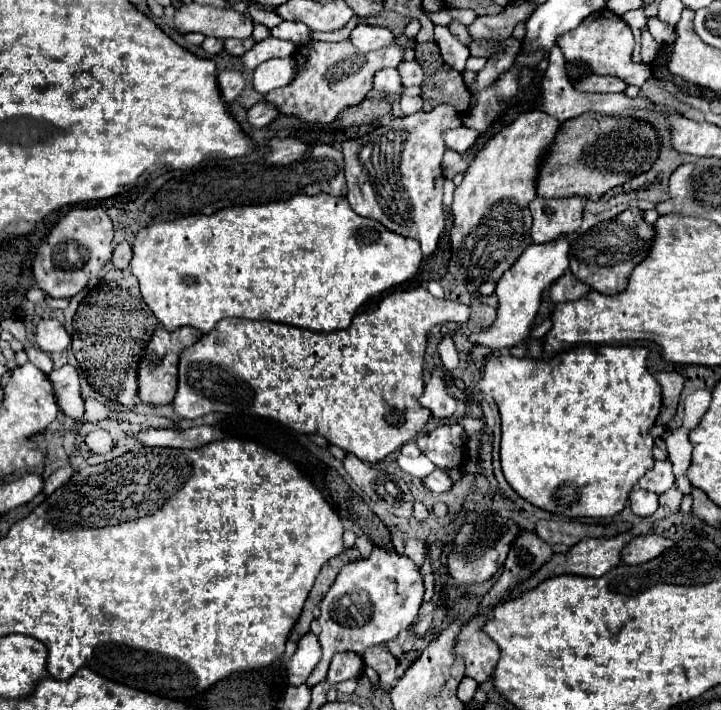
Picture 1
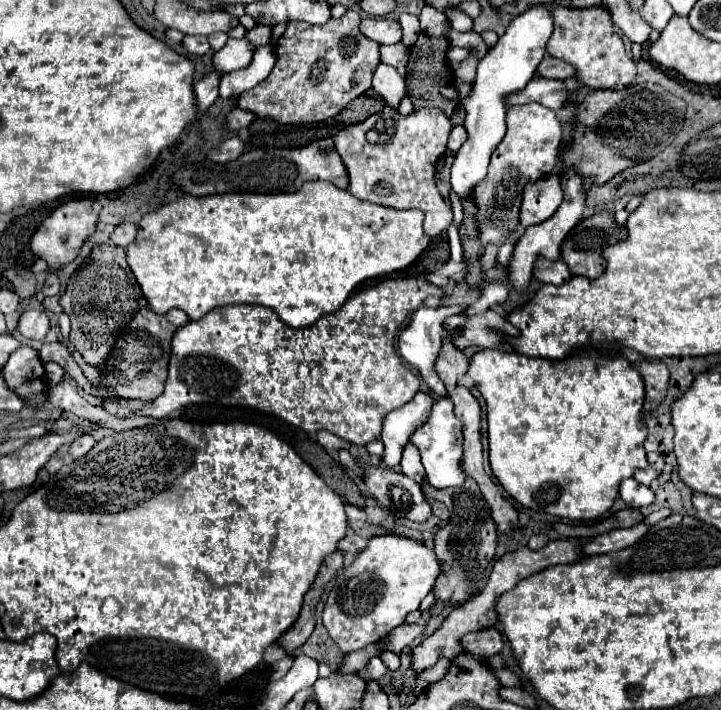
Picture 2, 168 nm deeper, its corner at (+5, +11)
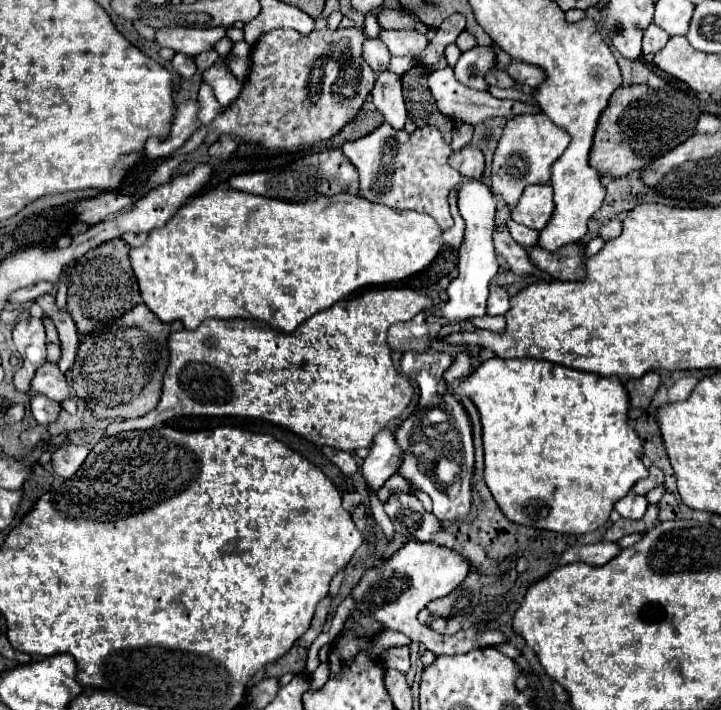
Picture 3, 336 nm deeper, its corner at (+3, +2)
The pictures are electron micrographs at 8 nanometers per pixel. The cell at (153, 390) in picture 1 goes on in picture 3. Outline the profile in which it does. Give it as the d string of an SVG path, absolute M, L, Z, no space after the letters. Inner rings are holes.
M144 304L118 318L108 330L80 342L72 366L72 390L86 400L98 418L136 418L156 408L162 396L162 378L170 362L168 336L182 330L182 322L160 322Z

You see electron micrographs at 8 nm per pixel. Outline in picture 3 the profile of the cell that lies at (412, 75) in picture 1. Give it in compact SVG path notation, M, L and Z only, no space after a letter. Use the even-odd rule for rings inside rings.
M366 38L364 48L362 48L362 56L376 74L384 72L390 64L390 58L392 58L390 52L386 50L386 44L382 44L380 40L372 40L372 38Z

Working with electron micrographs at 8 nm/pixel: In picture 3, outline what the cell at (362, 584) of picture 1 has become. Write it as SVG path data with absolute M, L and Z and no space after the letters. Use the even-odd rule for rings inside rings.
M410 540L380 566L368 568L362 574L360 582L352 588L350 596L354 598L354 610L372 616L388 630L398 630L406 634L412 642L424 644L434 656L456 656L480 646L492 646L492 644L498 646L504 642L504 634L495 629L473 625L456 632L450 638L444 638L442 634L418 622L418 612L424 610L428 602L450 594L466 578L468 570L470 570L468 560L458 552L430 542Z

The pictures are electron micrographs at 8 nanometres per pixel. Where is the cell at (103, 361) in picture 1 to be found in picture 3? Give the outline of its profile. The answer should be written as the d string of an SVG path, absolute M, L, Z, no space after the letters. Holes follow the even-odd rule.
M114 238L86 252L70 270L68 314L74 316L80 338L84 338L86 334L96 334L104 328L106 322L114 322L114 318L120 318L122 314L126 314L126 310L132 310L142 302L134 272L130 268L128 250L130 246L124 240Z

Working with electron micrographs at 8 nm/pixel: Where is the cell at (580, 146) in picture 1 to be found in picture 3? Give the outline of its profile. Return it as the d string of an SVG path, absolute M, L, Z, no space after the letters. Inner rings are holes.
M632 84L626 88L622 86L612 94L606 110L602 112L602 116L598 120L594 144L590 150L590 166L594 170L598 170L600 176L612 176L612 178L620 178L630 172L640 172L642 168L646 168L650 162L654 162L662 154L674 150L682 142L686 142L696 132L698 114L700 114L700 108L698 108L698 100L694 94L656 90L656 88L644 86L644 84Z

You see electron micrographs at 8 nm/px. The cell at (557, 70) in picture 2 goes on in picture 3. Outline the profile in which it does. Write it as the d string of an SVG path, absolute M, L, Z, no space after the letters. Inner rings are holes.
M512 62L508 66L508 74L518 82L518 84L526 84L532 88L538 88L538 84L546 82L546 72L534 64L526 64L526 62Z

